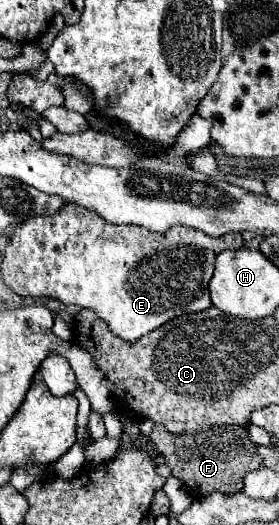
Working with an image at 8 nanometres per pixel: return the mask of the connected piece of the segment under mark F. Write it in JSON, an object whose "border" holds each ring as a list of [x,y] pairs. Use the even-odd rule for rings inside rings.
{"border":[[[154,426],[150,440],[172,468],[172,474],[184,482],[186,492],[196,500],[214,492],[242,492],[244,474],[262,466],[260,454],[256,454],[258,444],[250,440],[246,426],[210,426],[200,434],[168,434],[164,426]]]}

